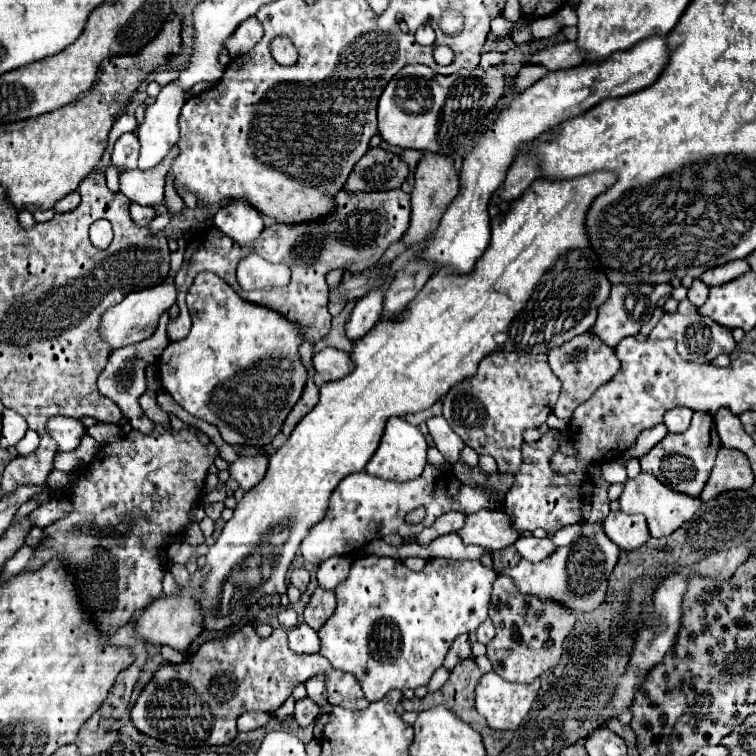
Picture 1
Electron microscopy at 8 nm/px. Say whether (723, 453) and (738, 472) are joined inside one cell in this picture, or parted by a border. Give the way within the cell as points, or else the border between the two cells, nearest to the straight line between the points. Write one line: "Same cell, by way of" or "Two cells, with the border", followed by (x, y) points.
Same cell, by way of (730, 465)

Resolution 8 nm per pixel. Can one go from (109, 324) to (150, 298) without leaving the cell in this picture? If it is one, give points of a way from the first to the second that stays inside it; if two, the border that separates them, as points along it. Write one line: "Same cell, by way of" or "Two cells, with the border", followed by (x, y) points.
Same cell, by way of (111, 326)

